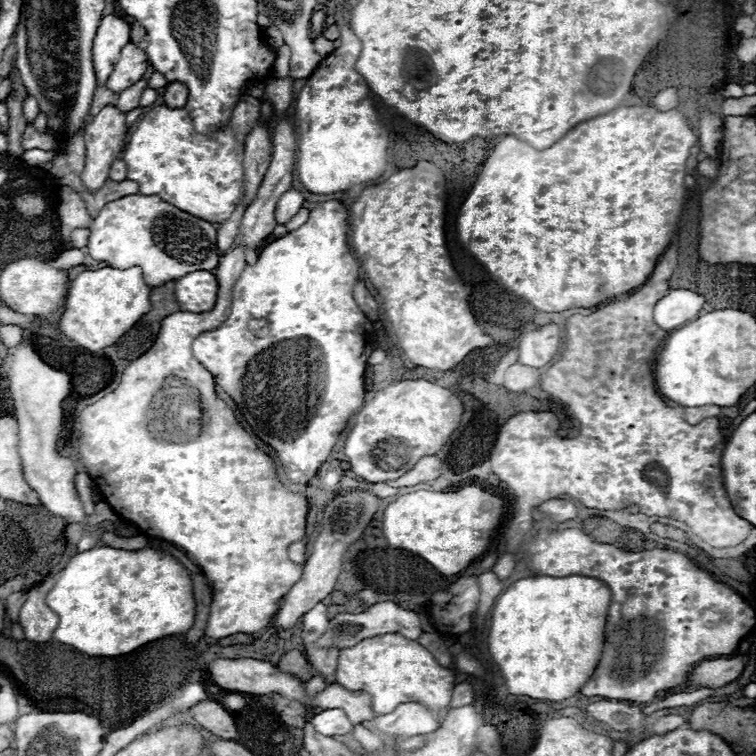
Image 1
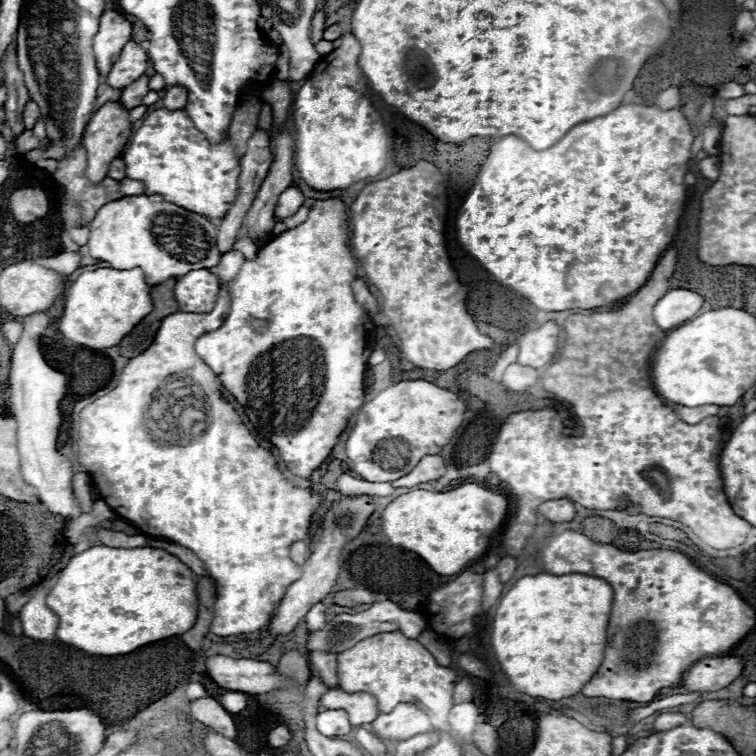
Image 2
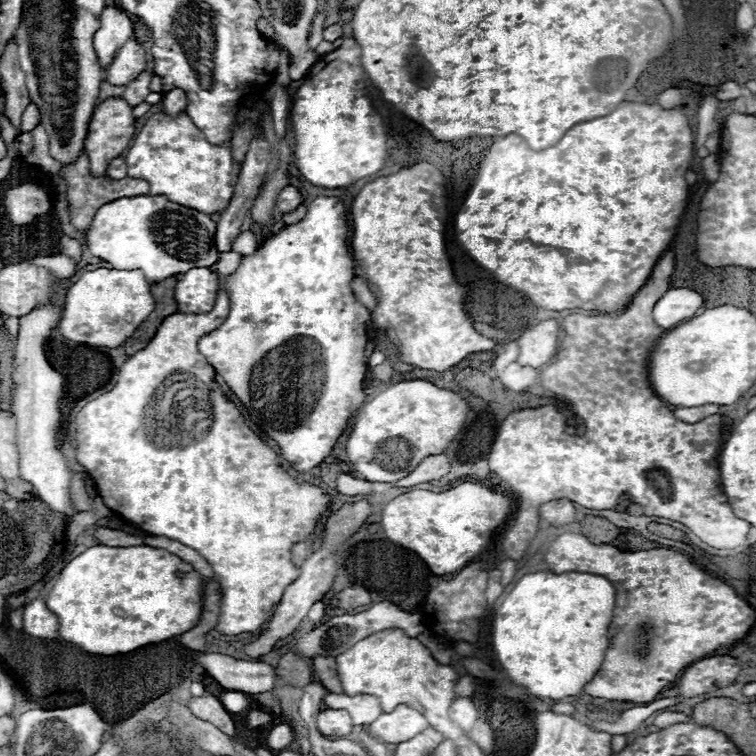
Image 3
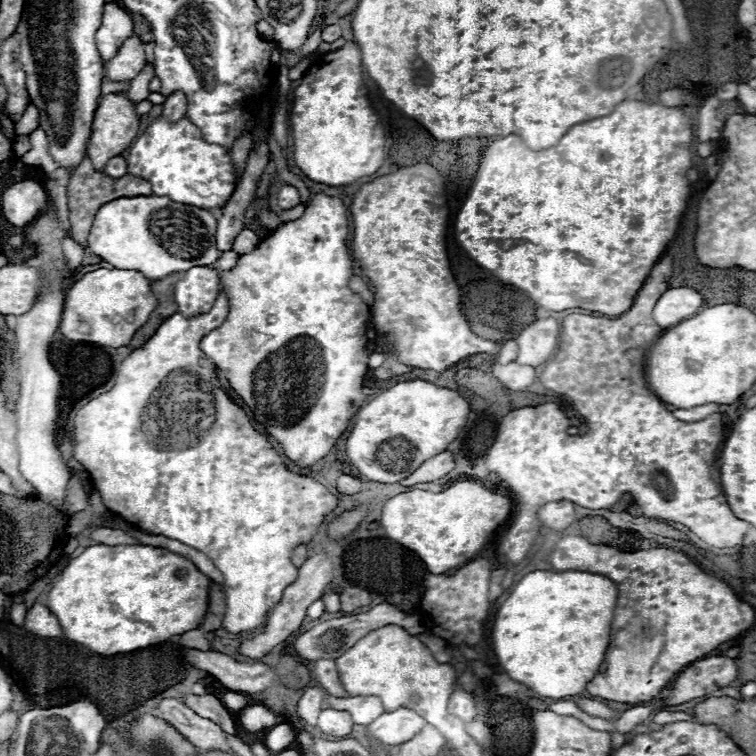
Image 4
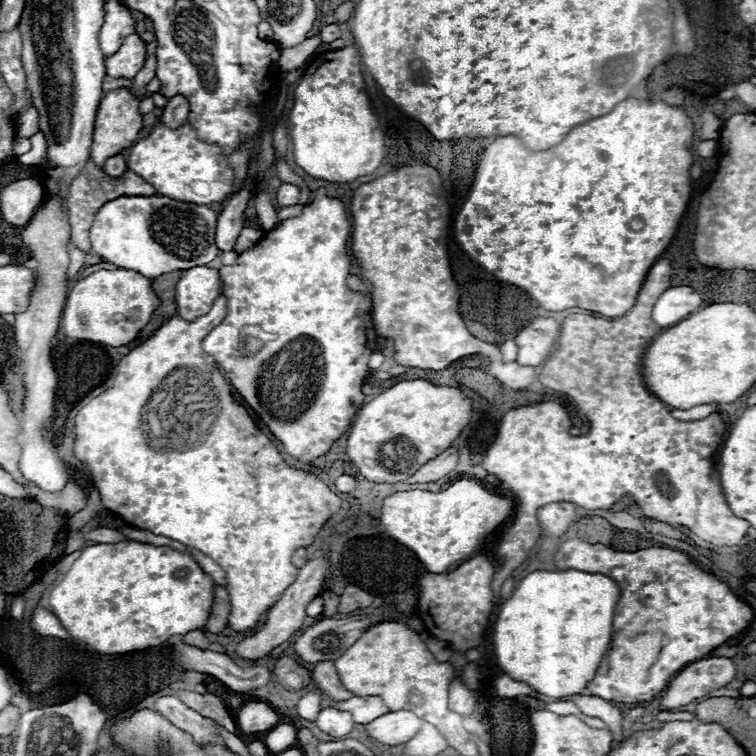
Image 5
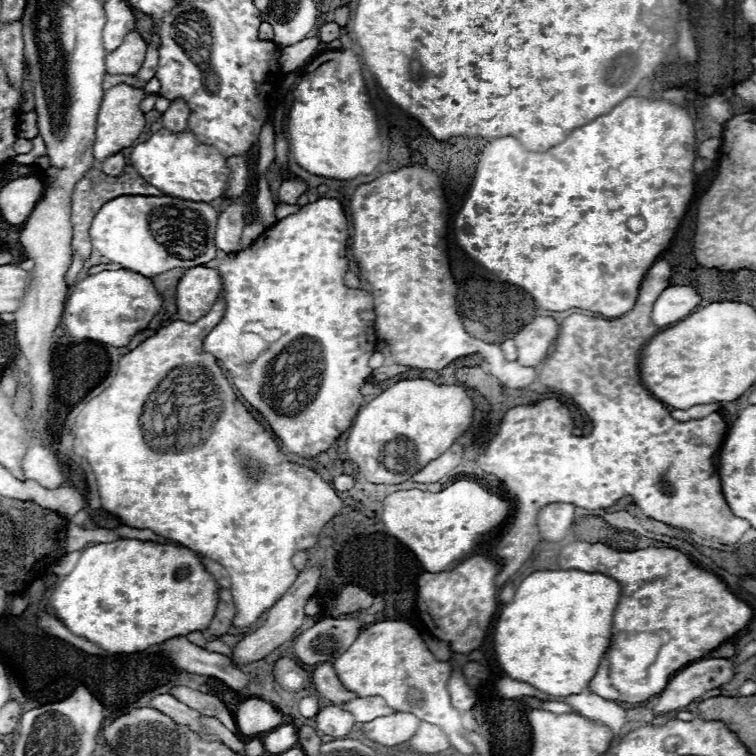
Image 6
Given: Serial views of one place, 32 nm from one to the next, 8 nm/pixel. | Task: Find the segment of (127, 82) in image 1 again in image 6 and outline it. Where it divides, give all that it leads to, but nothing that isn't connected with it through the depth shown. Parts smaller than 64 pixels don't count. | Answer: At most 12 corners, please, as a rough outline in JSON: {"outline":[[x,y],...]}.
{"outline":[[126,34],[106,54],[106,72],[134,76],[142,68],[146,42]]}

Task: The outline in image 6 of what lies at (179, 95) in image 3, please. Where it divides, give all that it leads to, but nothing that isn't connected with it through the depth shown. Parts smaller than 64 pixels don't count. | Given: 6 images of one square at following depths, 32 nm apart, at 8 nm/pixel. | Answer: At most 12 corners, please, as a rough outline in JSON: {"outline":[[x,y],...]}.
{"outline":[[172,100],[162,114],[162,124],[180,132],[188,124],[188,104]]}

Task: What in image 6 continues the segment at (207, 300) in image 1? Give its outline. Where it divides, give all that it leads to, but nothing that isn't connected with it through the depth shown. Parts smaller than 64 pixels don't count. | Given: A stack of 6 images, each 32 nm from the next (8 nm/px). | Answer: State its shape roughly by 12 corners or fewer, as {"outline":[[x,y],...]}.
{"outline":[[188,268],[176,286],[178,318],[196,322],[220,294],[218,270]]}

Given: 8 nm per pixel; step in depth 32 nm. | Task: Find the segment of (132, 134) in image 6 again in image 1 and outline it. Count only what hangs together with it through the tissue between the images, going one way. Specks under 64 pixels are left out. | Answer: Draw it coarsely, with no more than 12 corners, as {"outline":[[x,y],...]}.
{"outline":[[106,106],[84,130],[80,180],[98,192],[126,142],[126,114]]}

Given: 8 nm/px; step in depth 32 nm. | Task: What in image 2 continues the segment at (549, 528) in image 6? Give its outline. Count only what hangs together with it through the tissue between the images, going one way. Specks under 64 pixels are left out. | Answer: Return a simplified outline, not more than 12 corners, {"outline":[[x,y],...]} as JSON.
{"outline":[[548,500],[540,514],[554,524],[576,518],[574,502]]}

